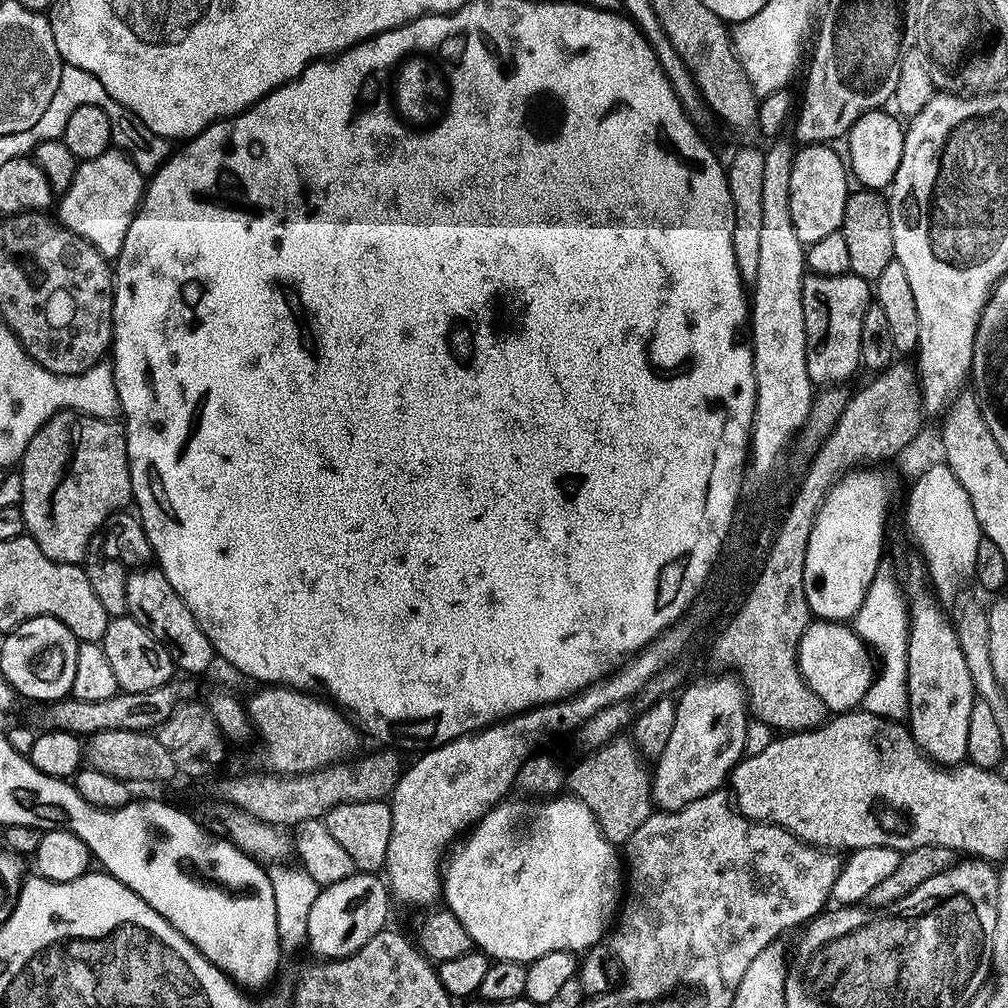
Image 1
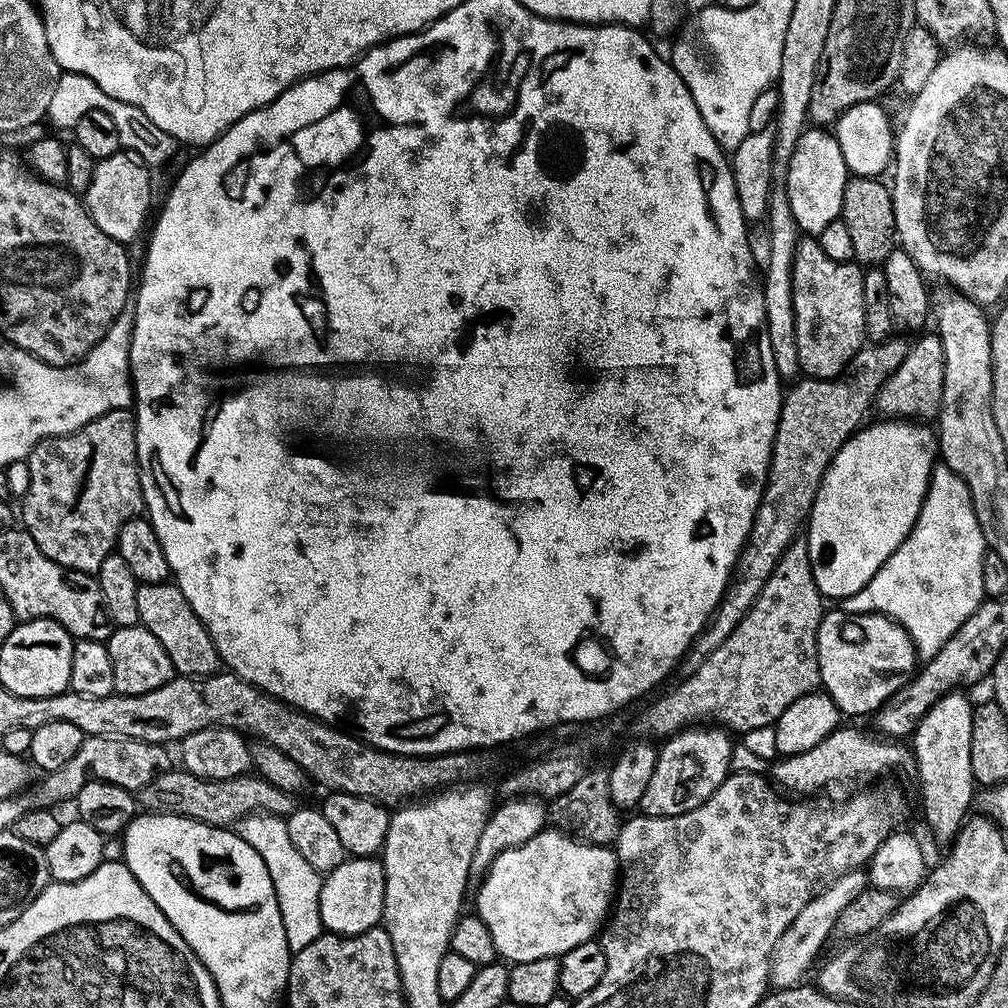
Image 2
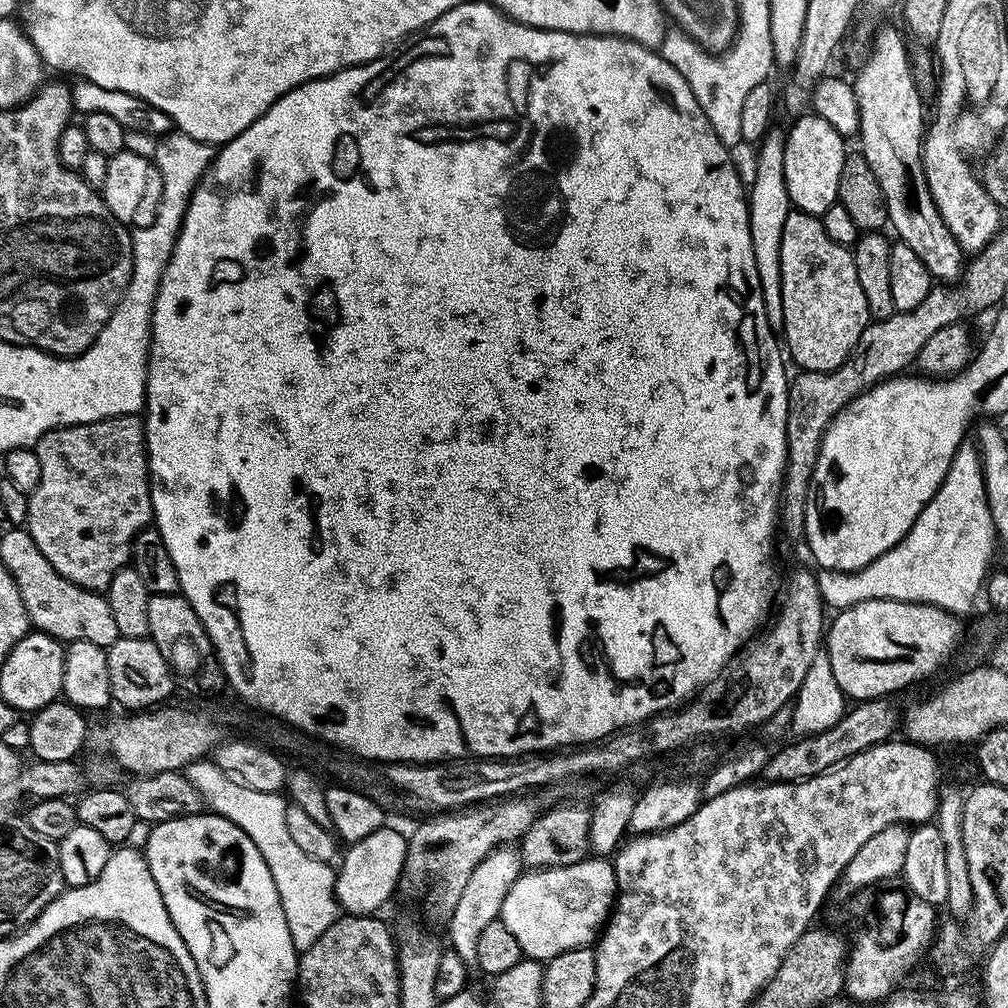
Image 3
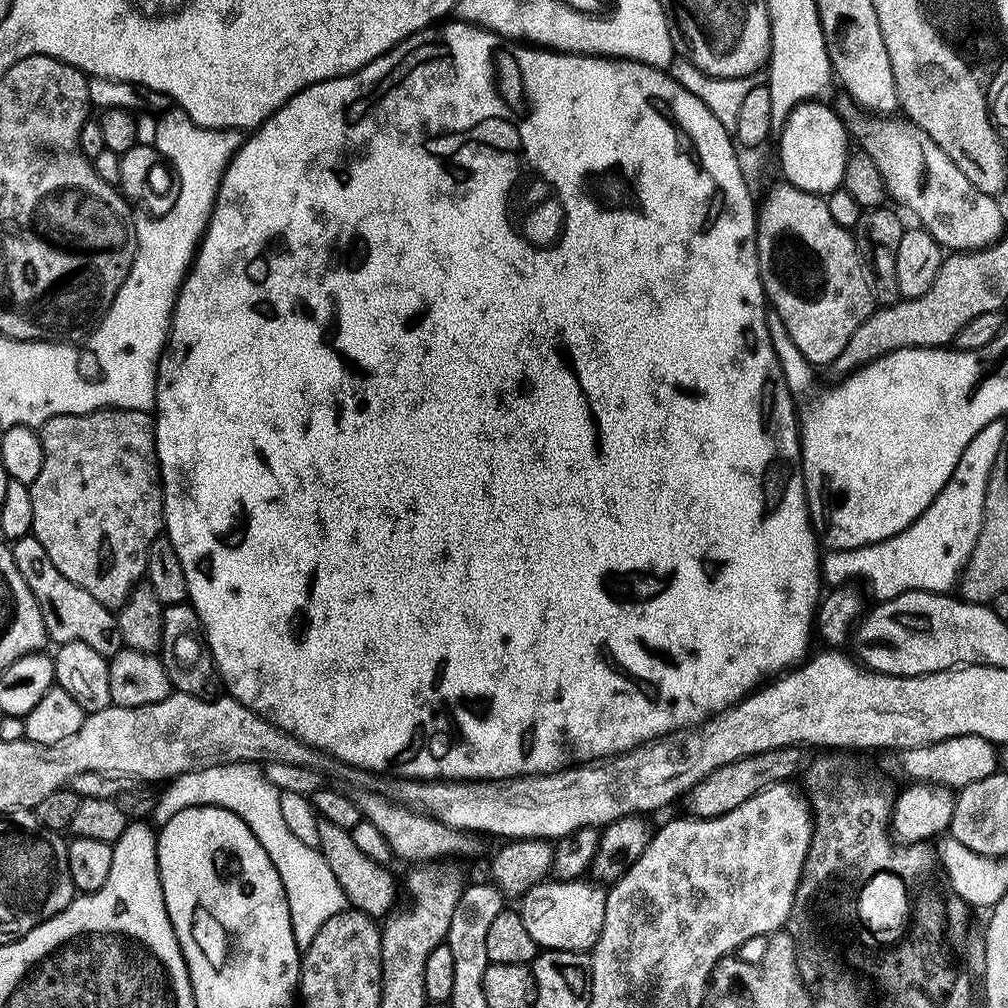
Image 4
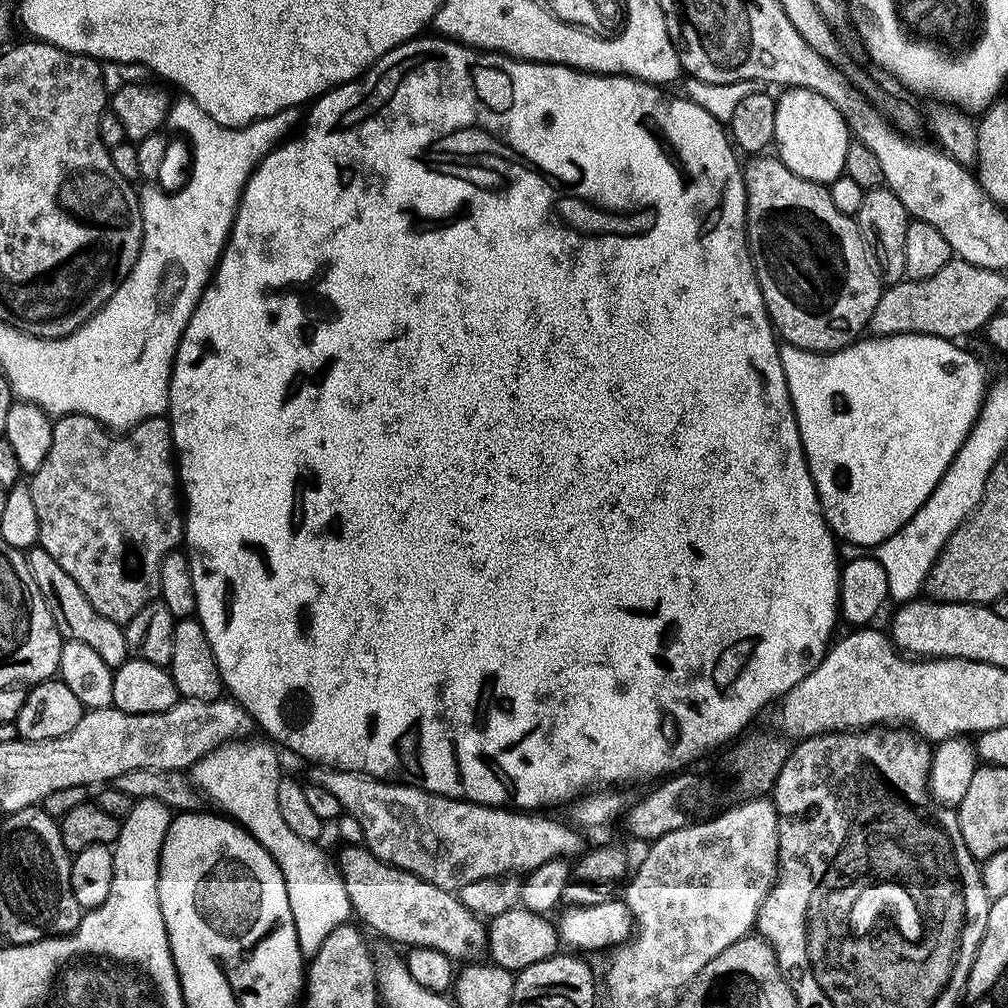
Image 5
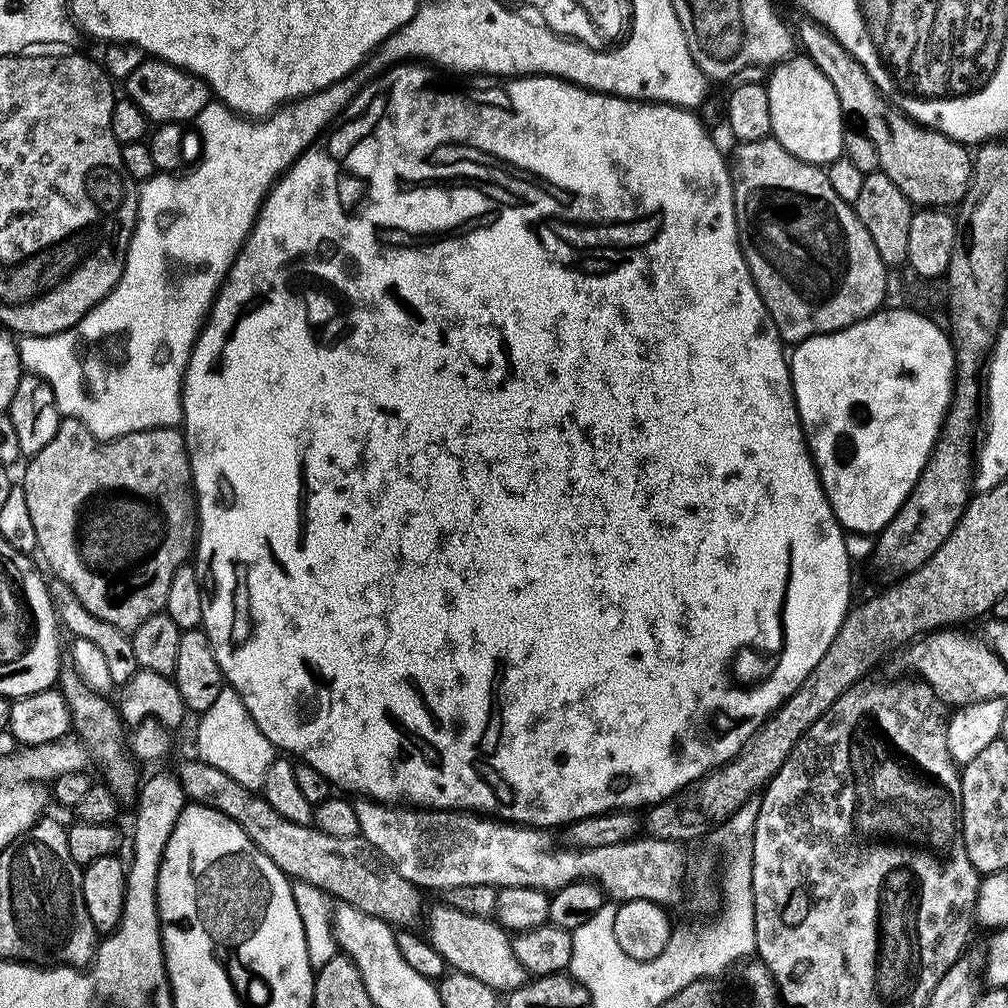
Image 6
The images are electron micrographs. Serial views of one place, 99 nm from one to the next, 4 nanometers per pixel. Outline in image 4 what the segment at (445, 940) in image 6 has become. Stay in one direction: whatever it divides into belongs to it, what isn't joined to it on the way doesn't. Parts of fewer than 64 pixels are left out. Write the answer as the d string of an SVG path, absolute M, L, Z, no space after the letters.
M318 817L318 840L320 853L326 858L334 878L342 886L345 901L368 916L385 917L395 907L396 888L398 892L398 882L397 880L395 882L393 876L384 868L386 866L370 859L366 853L359 850L351 831L320 817Z

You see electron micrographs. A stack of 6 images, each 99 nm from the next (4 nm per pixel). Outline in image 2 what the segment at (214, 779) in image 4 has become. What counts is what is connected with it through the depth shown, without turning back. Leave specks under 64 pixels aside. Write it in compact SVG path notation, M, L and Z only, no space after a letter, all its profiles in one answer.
M253 812L239 821L238 831L240 837L266 862L266 870L270 870L270 882L274 882L274 894L278 898L278 910L282 914L282 922L286 930L288 949L294 953L306 950L314 938L318 938L325 931L324 923L320 917L320 886L322 873L314 870L302 854L290 842L288 822L283 816L271 816L268 812Z

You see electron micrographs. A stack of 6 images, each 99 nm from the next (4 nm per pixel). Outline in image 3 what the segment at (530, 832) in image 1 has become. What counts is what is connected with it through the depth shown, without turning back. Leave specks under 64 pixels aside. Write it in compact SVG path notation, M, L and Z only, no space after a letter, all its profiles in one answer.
M585 858L579 864L566 864L561 868L528 870L512 883L512 888L500 907L498 919L515 938L517 946L527 959L546 962L566 950L587 948L597 939L614 907L615 892L616 870L604 858Z

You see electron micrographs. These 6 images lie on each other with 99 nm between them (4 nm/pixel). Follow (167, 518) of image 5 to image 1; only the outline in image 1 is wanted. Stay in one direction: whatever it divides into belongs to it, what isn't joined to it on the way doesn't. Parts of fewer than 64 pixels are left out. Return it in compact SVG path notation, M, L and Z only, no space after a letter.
M75 410L56 412L36 431L34 438L30 438L18 461L18 475L22 478L19 505L22 518L26 518L24 531L38 542L46 558L59 564L79 565L89 555L88 547L95 536L97 539L104 523L115 512L127 509L134 500L128 465L128 433L125 425L116 418L90 416Z

